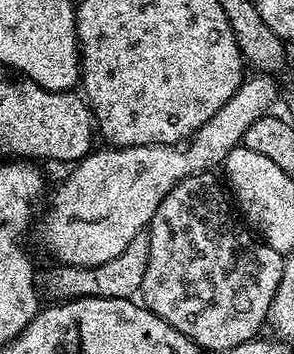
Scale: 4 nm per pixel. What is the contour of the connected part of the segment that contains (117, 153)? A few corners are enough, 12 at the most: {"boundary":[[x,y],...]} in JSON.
{"boundary":[[248,78],[185,145],[92,150],[38,224],[60,264],[101,265],[165,193],[210,172],[275,103]]}

